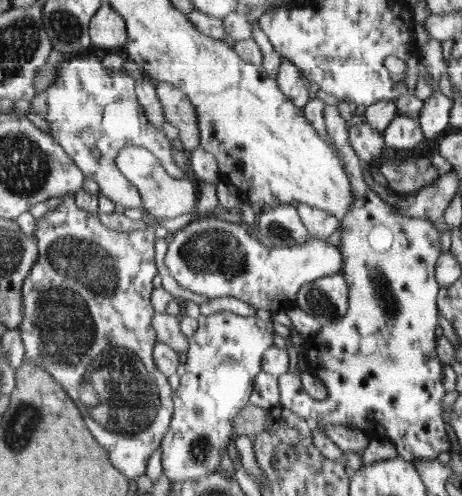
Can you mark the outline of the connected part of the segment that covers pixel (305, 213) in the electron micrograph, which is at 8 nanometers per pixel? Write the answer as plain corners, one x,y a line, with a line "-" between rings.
297,204
302,221
311,238
335,239
341,230
342,221
338,216
323,209
313,208
310,204

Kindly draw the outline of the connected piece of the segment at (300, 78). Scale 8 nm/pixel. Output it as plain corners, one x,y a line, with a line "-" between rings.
281,56
281,66
277,74
277,79
282,91
299,108
303,109
305,104
311,100
309,90
305,86
305,76
302,70
286,56

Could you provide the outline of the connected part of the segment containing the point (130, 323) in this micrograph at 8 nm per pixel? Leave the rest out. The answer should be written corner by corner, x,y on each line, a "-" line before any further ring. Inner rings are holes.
70,194
63,196
63,201
52,211
47,211
43,216
36,219
36,230
33,232
35,240
39,241
39,259
32,272
27,276
26,284
23,287
23,322
20,324
21,338
23,340
25,354
31,364
39,365
46,372
55,378
61,384
70,397
79,402
79,408
87,412
87,424
89,420
95,420
95,436
99,444
110,453
110,459
115,468
124,472
130,477
130,480
137,480
147,472
147,464
153,456
153,452
160,448
164,436
169,430
174,416
174,393
167,376
159,371
154,361
155,343
158,342
158,332
155,332
153,319
155,310
151,304
151,294
153,294
153,278
157,273
157,260
155,260
155,228
145,228
134,232
121,232
115,225
107,228
99,222
98,213
92,213
82,209
76,204
75,196

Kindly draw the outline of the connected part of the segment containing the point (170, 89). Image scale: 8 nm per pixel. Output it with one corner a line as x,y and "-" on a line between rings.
156,83
156,88
158,89
158,97
164,108
164,115
166,120
173,123
175,126
180,128
182,132
180,134
180,142
178,145
187,151
192,151
200,146
202,142
202,136
200,133
200,122
196,112
194,104
191,102
189,96
185,92
179,90
174,84
171,83

